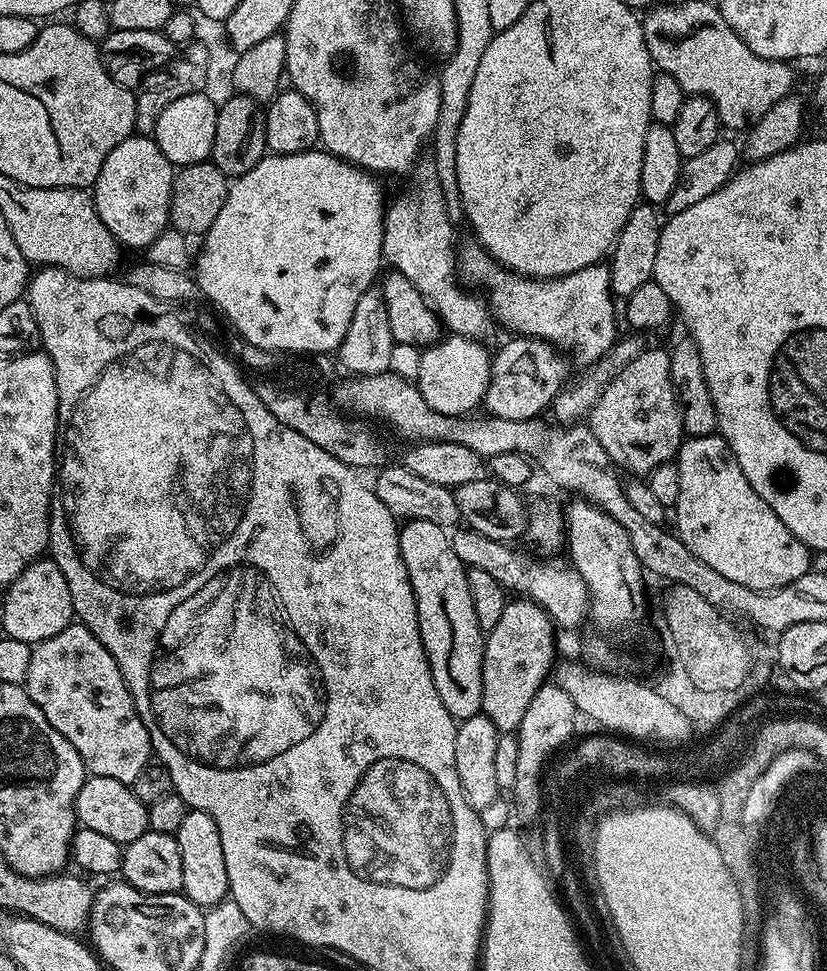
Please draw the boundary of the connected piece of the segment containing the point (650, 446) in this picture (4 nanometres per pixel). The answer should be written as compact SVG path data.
M645 347L619 374L605 384L600 392L598 402L586 417L586 423L592 429L594 438L602 444L602 450L611 458L617 469L624 468L636 478L647 477L659 464L675 461L680 445L686 439L682 414L680 413L680 400L676 396L676 388L670 378L669 349Z

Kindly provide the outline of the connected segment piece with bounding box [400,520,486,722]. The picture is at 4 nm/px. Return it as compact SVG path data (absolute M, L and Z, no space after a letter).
M409 520L400 530L402 562L406 562L406 574L414 590L418 626L426 658L442 698L442 706L450 710L457 720L481 715L482 662L484 661L484 637L478 626L478 614L474 614L474 598L470 598L468 569L452 548L449 529L434 522Z

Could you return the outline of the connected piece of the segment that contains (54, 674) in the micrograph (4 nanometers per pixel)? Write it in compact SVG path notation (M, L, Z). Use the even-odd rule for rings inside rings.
M68 624L54 638L46 638L33 647L26 691L38 710L46 714L46 722L78 750L85 773L132 786L153 759L152 739L132 701L122 670L114 662L114 654L94 638L85 624Z

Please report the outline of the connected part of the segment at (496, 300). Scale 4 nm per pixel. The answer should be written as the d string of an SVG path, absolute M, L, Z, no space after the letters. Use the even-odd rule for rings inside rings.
M469 242L458 252L458 276L465 285L477 284L488 291L486 300L490 312L501 329L509 328L517 337L544 340L563 350L573 361L576 359L580 366L597 364L618 339L618 319L607 263L591 264L558 278L535 280L532 276L509 272L485 248Z

